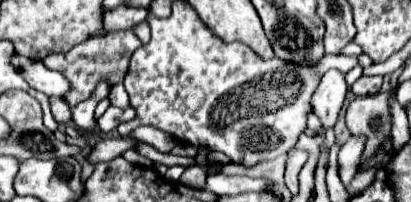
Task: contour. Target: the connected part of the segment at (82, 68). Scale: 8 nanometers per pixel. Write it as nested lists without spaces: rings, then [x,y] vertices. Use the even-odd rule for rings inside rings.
[[[121,30],[121,32],[113,32],[113,34],[105,34],[103,38],[91,38],[87,42],[81,42],[77,46],[73,46],[69,52],[65,54],[51,54],[43,60],[43,64],[51,70],[59,70],[69,82],[71,82],[71,94],[67,94],[67,102],[69,106],[75,106],[87,98],[91,98],[91,94],[95,92],[97,84],[105,78],[111,86],[121,84],[127,68],[129,68],[129,60],[131,54],[141,46],[141,40],[131,32],[131,30]]]

